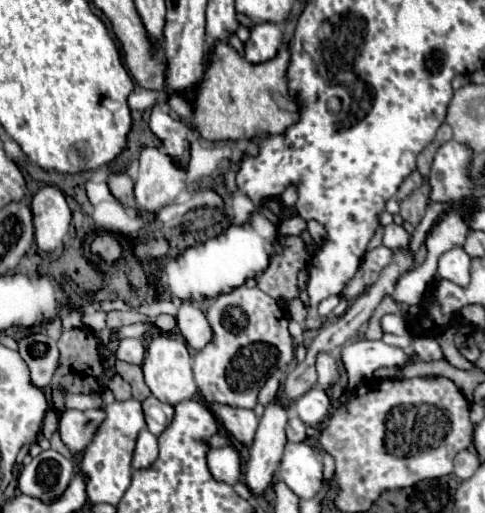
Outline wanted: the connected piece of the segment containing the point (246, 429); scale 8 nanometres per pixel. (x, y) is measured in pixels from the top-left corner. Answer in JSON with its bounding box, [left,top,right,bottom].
[211,405,259,449]

